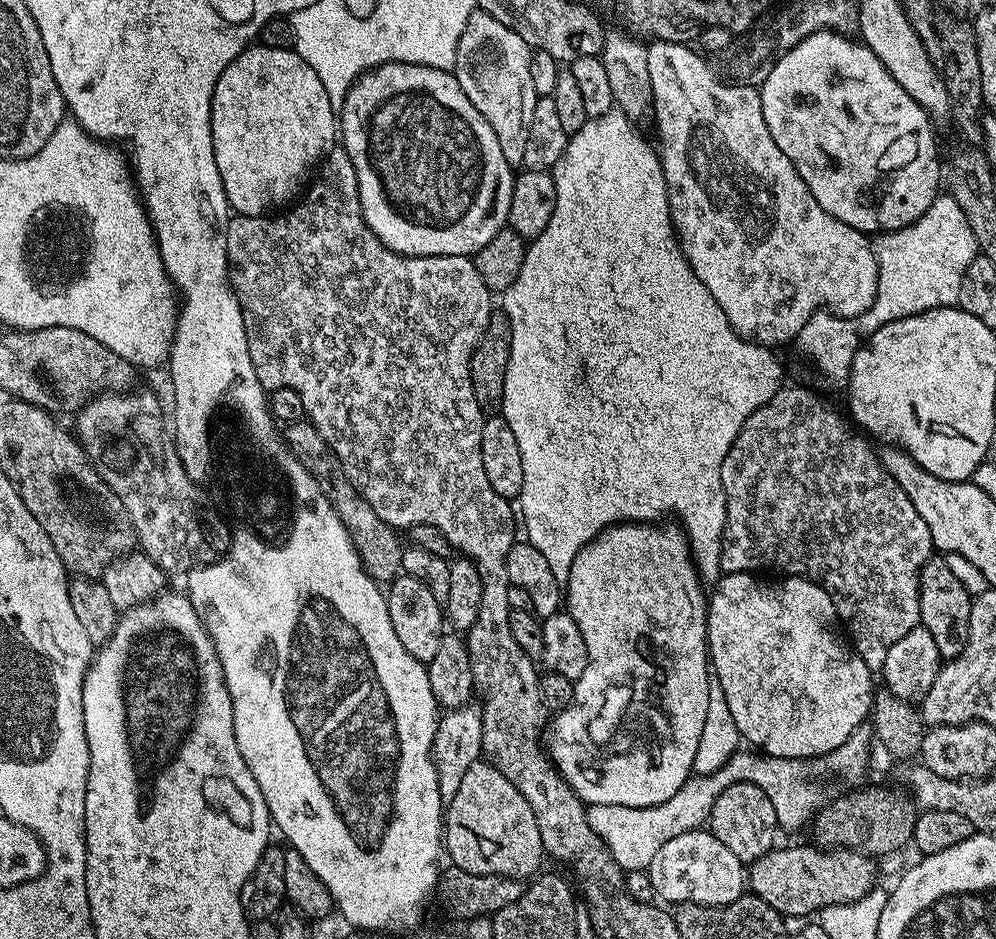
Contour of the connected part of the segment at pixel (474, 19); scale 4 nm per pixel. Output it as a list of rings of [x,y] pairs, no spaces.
[[[475,11],[458,38],[454,75],[459,91],[474,102],[474,106],[490,122],[492,132],[498,134],[498,146],[506,154],[506,162],[513,166],[524,163],[526,141],[530,138],[530,118],[538,99],[534,82],[530,82],[530,58],[533,49],[510,26],[502,26],[498,18]]]

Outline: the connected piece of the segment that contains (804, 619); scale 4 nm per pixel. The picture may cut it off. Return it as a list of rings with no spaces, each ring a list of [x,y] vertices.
[[[729,572],[721,575],[711,589],[706,600],[706,615],[708,617],[708,655],[710,657],[710,668],[722,682],[722,694],[726,694],[726,706],[730,706],[730,714],[734,717],[734,726],[738,726],[741,737],[748,740],[753,749],[759,750],[765,756],[777,756],[787,760],[811,761],[811,756],[823,758],[829,752],[838,750],[850,734],[854,734],[869,719],[872,711],[874,685],[872,686],[873,669],[862,662],[862,658],[852,647],[851,643],[843,635],[836,633],[837,614],[834,602],[830,594],[822,586],[818,586],[815,580],[805,579],[803,583],[792,578],[772,578],[776,580],[759,580],[759,575],[750,572]]]

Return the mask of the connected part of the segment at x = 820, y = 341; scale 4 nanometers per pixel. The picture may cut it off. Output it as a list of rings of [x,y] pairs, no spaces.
[[[950,194],[937,195],[936,201],[910,226],[877,235],[876,301],[857,316],[837,316],[831,310],[815,312],[802,326],[798,345],[804,356],[832,384],[847,385],[854,354],[865,339],[895,320],[922,314],[935,308],[951,308],[959,301],[966,266],[978,254],[978,245],[962,206]]]

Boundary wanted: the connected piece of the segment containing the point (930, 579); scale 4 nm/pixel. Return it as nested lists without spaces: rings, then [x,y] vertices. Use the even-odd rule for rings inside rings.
[[[940,554],[929,556],[920,571],[920,624],[930,630],[934,642],[938,645],[938,654],[945,661],[953,660],[968,645],[970,634],[970,610],[972,609],[973,593],[968,593],[960,576],[947,564]]]

